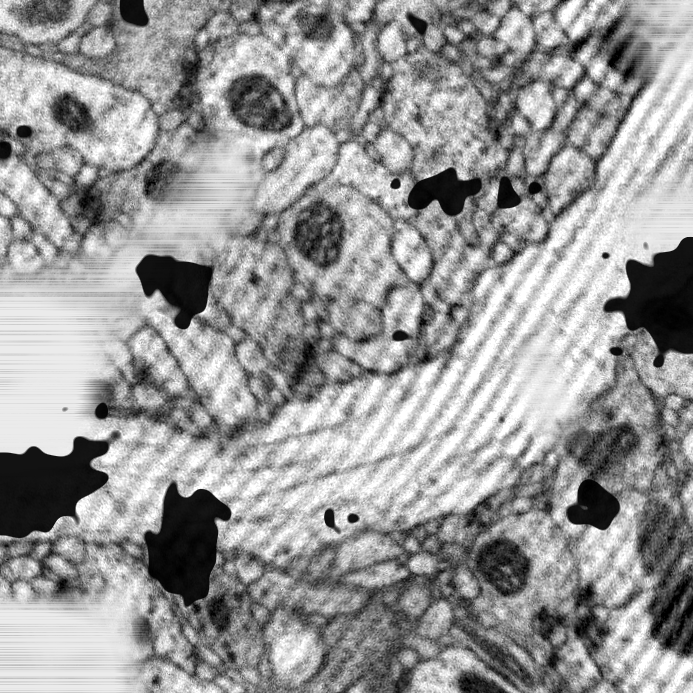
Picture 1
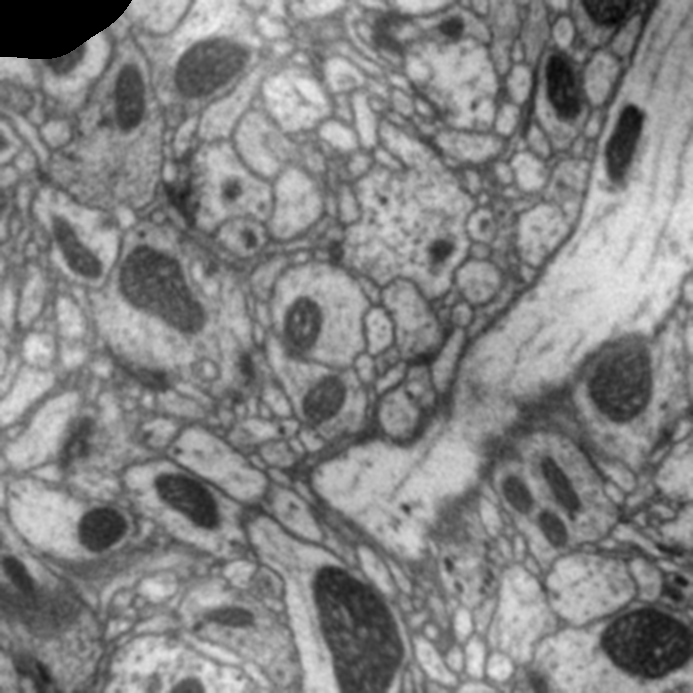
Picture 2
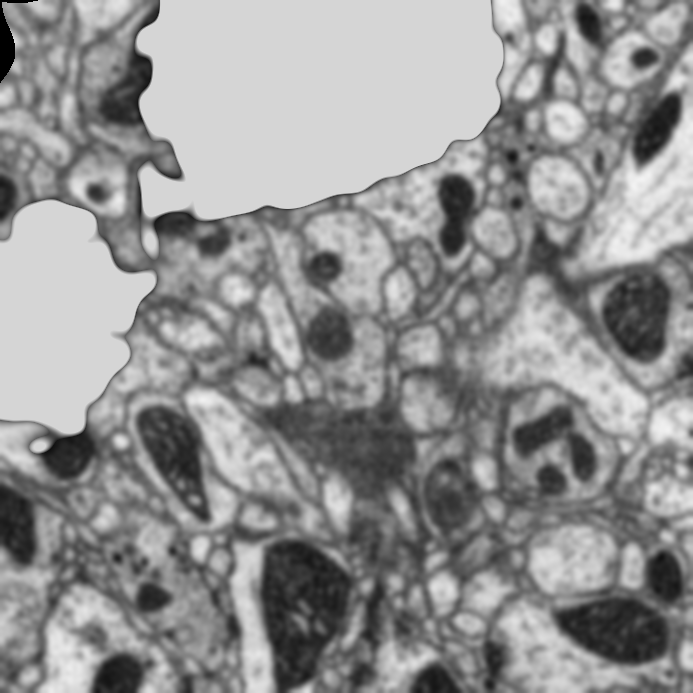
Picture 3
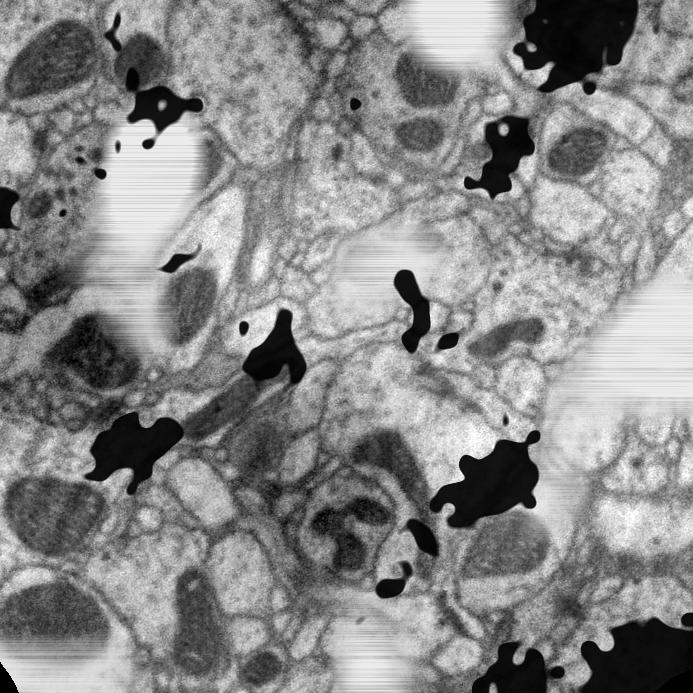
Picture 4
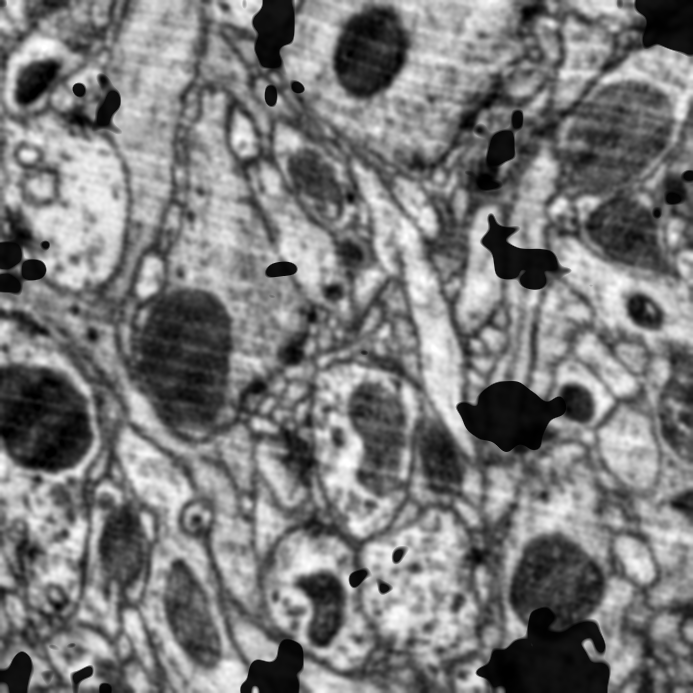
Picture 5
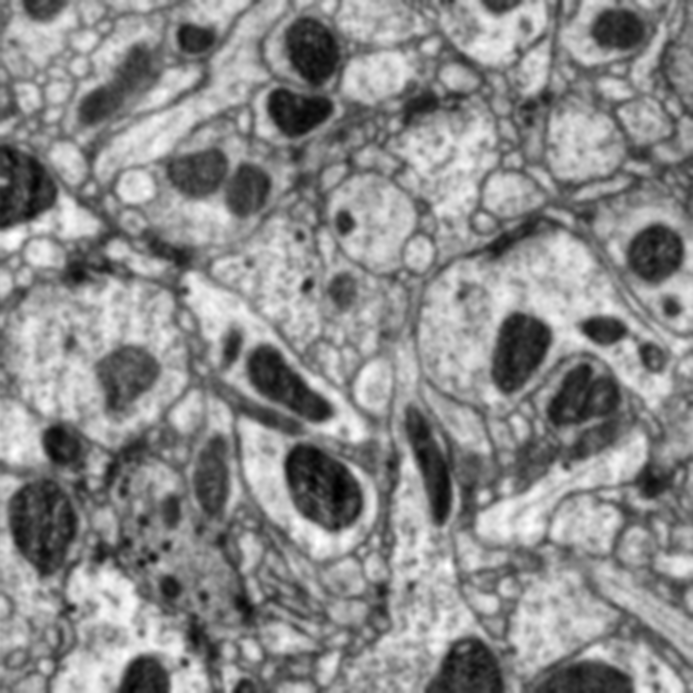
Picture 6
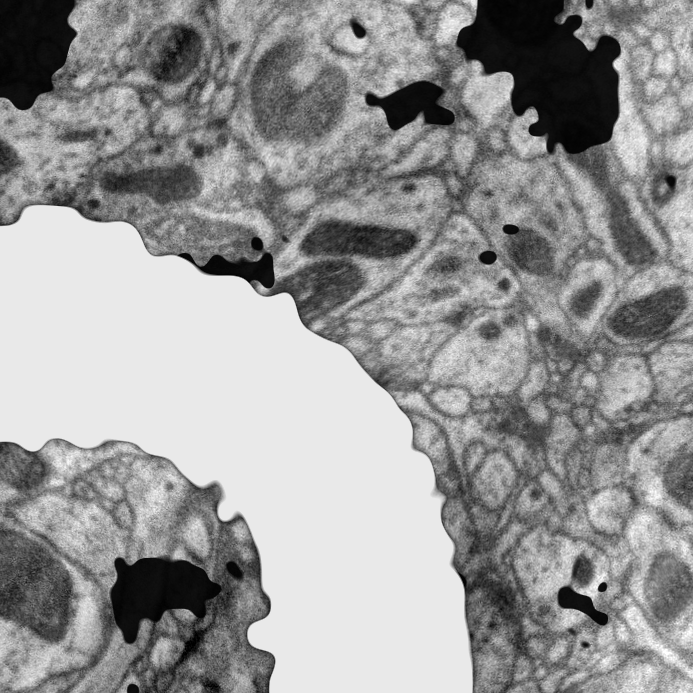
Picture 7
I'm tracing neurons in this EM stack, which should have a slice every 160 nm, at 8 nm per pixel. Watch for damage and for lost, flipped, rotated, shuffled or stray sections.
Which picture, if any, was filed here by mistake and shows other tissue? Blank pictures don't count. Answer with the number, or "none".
5

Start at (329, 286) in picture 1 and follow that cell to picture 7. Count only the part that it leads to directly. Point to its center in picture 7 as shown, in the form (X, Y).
(490, 356)

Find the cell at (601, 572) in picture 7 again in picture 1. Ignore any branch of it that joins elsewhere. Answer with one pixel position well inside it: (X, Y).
(570, 173)

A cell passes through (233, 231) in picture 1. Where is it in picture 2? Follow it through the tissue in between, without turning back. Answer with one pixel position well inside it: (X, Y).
(262, 282)

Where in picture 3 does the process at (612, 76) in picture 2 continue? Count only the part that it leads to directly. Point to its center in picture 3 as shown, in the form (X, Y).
(630, 60)

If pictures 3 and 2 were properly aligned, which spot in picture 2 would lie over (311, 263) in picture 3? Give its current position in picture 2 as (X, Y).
(293, 316)

